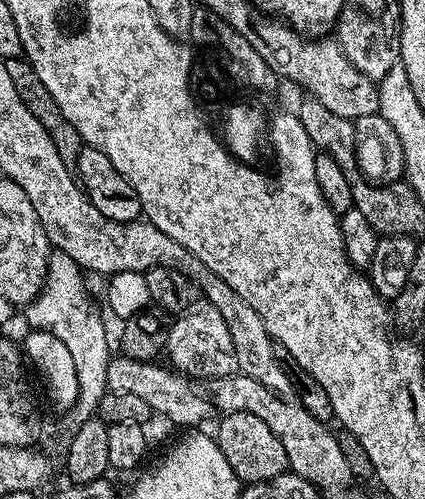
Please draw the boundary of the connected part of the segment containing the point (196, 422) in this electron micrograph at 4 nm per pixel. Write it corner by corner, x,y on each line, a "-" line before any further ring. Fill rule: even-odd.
113,356
109,359
109,367
107,368
106,387
114,394
130,394
131,396
139,396
146,402
150,411
154,415
157,414
161,418
166,418
169,422
174,422
177,426
189,426
185,428
201,428
205,421
212,414
215,414
215,407
204,393
201,394
197,390
192,390
188,386
190,383
186,381
180,373
174,372
172,369
166,368
152,362
136,362
124,356

